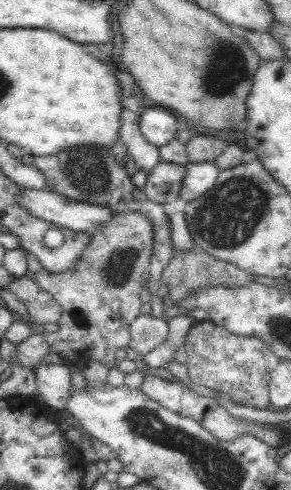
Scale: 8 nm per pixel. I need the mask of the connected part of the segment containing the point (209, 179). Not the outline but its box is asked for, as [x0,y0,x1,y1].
[180,161,220,202]

